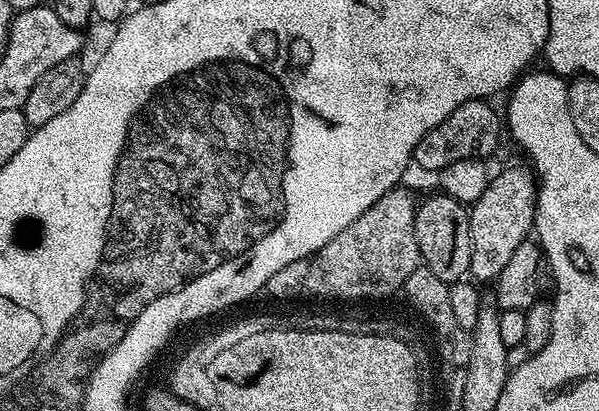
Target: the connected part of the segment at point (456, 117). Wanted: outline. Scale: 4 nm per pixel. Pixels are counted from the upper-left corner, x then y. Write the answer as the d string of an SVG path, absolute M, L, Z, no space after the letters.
M478 99L455 107L455 111L451 111L451 115L447 115L447 119L439 123L439 127L427 131L427 135L419 139L419 143L413 148L415 165L437 175L443 167L451 163L459 163L459 159L471 159L472 157L489 159L501 141L501 133L503 137L502 118L498 110L496 113L489 104L488 100Z

